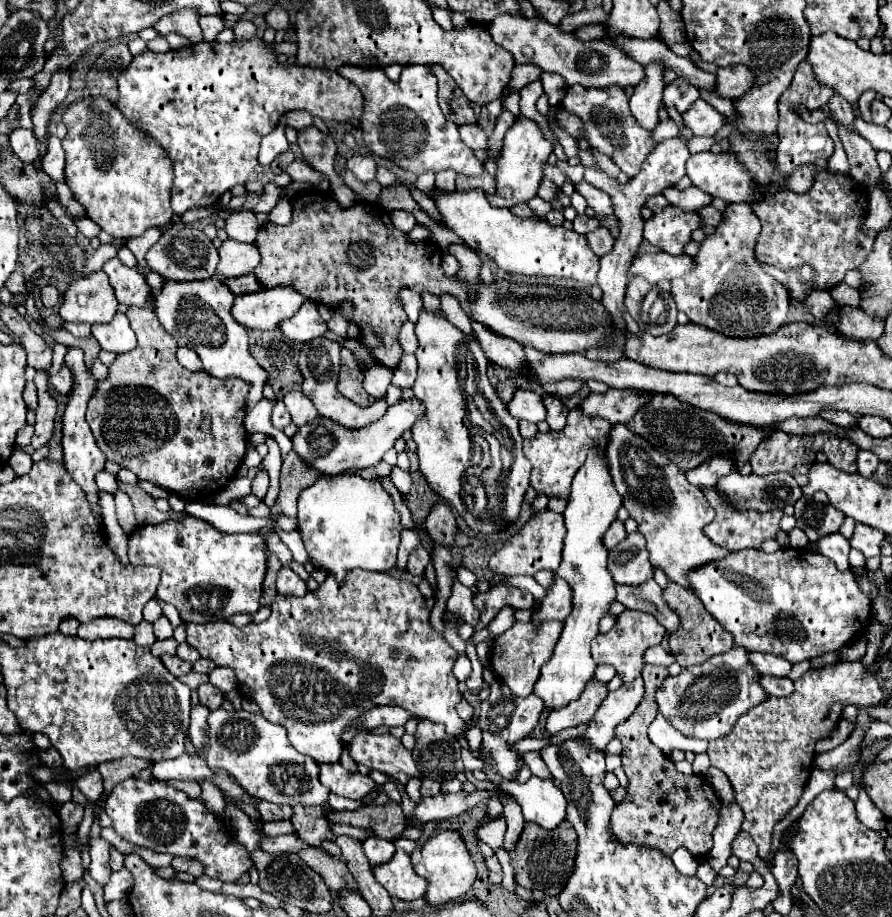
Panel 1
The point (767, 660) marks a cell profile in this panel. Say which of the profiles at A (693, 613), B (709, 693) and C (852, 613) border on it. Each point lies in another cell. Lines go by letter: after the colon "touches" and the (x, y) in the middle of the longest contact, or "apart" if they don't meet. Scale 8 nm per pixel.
A: apart
B: touches (754, 665)
C: touches (773, 654)

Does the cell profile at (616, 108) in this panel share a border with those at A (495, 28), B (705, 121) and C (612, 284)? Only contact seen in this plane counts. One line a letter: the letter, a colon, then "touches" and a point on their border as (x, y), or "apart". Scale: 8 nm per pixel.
A: touches (596, 87)
B: apart
C: touches (643, 162)

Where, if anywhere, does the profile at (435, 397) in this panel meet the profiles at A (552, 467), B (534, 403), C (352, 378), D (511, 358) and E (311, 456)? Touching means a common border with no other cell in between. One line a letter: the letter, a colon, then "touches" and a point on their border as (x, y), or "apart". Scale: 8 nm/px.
A: touches (528, 461)
B: touches (511, 413)
C: apart
D: touches (481, 348)
E: touches (424, 408)

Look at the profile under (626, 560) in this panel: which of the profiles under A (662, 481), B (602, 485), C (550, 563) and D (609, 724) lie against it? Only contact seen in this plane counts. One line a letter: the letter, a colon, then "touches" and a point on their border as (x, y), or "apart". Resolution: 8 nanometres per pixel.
A: touches (646, 548)
B: touches (609, 571)
C: apart
D: apart

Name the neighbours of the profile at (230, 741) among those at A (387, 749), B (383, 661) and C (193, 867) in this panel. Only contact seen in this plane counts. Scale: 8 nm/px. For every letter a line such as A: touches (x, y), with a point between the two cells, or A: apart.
A: apart
B: touches (289, 739)
C: apart

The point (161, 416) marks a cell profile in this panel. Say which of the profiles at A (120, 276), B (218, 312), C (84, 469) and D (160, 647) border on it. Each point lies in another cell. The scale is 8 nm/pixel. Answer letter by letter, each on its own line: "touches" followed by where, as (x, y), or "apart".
A: touches (139, 306)
B: touches (230, 377)
C: touches (90, 427)
D: apart

